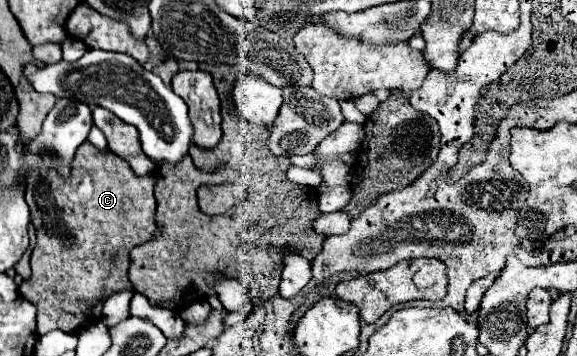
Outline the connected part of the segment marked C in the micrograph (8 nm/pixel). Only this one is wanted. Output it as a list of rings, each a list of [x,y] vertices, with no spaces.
[[[86,141],[76,151],[70,179],[62,179],[48,159],[44,165],[38,167],[38,171],[28,177],[26,203],[30,207],[32,223],[38,233],[38,243],[30,259],[32,277],[24,281],[18,289],[24,299],[38,307],[40,335],[58,327],[64,331],[78,331],[90,323],[96,323],[102,317],[102,303],[110,295],[122,289],[134,289],[128,279],[128,253],[132,247],[152,239],[152,235],[156,233],[156,199],[152,193],[154,183],[154,175],[136,177],[136,173],[124,159],[120,159],[112,151],[98,151],[90,141]]]

